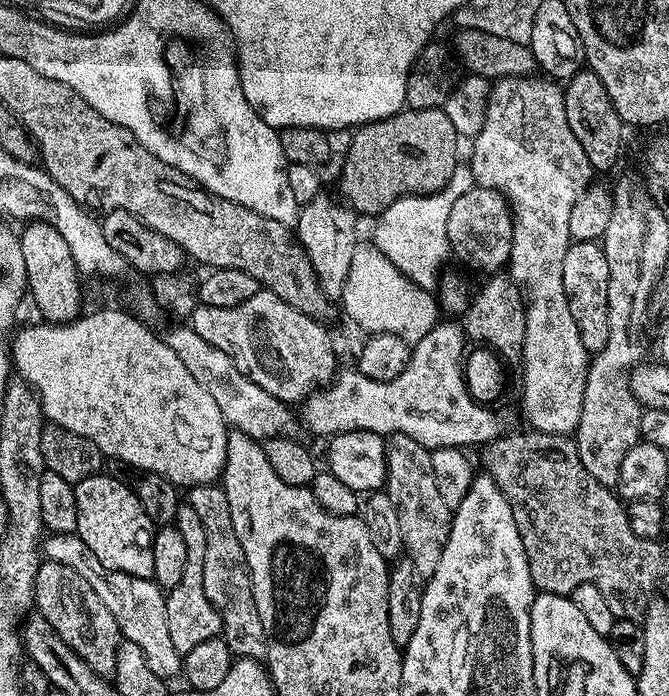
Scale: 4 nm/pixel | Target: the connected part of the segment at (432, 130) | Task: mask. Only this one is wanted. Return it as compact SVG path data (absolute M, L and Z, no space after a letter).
M408 108L407 110L401 110L394 113L390 118L385 120L375 120L373 124L359 125L352 132L352 141L350 142L350 150L348 155L343 157L342 164L344 169L340 172L340 192L345 196L347 203L350 205L352 212L361 216L370 216L370 218L376 218L390 207L393 202L401 199L403 196L427 196L429 194L439 193L441 188L444 188L450 184L451 176L456 172L456 143L458 143L458 137L455 132L454 126L451 125L451 115L444 108Z

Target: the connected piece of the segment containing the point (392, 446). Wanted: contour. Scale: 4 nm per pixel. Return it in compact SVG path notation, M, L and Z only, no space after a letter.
M393 432L386 440L383 487L387 489L390 502L394 502L394 510L398 510L398 526L402 530L407 559L414 562L417 577L432 576L448 540L450 510L446 502L442 502L434 482L431 451L406 434Z

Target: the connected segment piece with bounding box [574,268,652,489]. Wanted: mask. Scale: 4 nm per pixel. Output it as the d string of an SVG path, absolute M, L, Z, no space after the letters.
M616 268L612 272L612 288L606 286L606 302L608 305L608 325L610 334L606 346L591 357L588 366L588 377L584 387L584 401L582 402L582 418L578 422L574 439L576 453L586 466L590 478L610 489L615 489L618 474L622 470L622 458L640 440L640 413L642 406L632 392L632 370L645 359L644 356L644 319L649 319L648 303L652 300L652 272L624 272L624 268Z

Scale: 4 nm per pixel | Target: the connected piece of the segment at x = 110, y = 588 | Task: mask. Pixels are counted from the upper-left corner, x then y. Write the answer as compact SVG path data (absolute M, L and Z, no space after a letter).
M95 562L81 565L78 571L82 578L86 578L90 590L98 594L98 598L108 596L106 610L110 610L112 624L125 641L134 643L142 650L150 670L163 678L179 677L182 672L182 653L174 650L174 644L170 642L170 634L166 631L165 593L157 588L152 580L134 578L121 572L106 574L106 569Z

